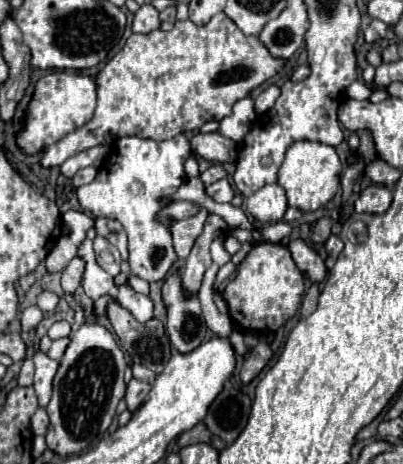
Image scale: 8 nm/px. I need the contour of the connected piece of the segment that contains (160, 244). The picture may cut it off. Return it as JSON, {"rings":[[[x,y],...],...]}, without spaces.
{"rings":[[[176,135],[174,139],[168,139],[168,141],[152,141],[152,139],[140,139],[140,137],[122,137],[122,139],[114,141],[112,153],[110,153],[108,161],[98,169],[96,179],[76,190],[80,205],[86,211],[90,211],[94,217],[112,217],[112,219],[118,219],[124,225],[124,229],[128,233],[130,273],[140,277],[140,279],[146,279],[148,283],[156,283],[156,281],[164,279],[168,275],[170,267],[176,261],[176,251],[172,247],[172,233],[170,233],[172,219],[158,221],[156,215],[168,203],[166,197],[170,197],[186,181],[184,161],[190,155],[192,155],[192,149],[190,149],[190,141],[188,141],[186,135]]]}

